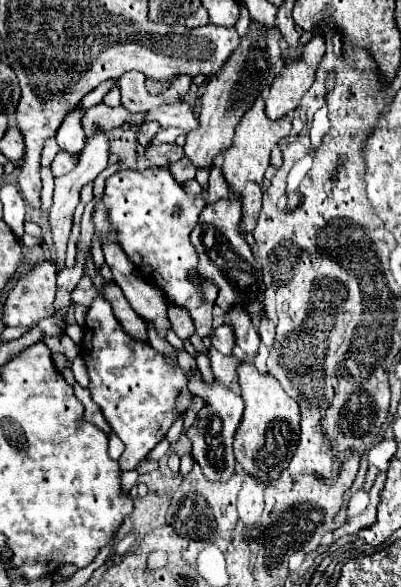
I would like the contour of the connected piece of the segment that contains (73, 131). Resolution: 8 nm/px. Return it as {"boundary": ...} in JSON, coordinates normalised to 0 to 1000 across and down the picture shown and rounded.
{"boundary":[[[182,184],[167,201],[157,204],[137,239],[147,245],[152,256],[167,256],[167,259],[202,259],[207,249],[212,249],[212,225],[207,225],[207,215],[202,215],[202,204],[212,198],[212,187],[207,184]]]}

